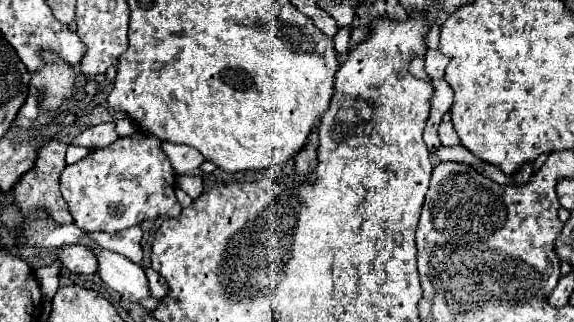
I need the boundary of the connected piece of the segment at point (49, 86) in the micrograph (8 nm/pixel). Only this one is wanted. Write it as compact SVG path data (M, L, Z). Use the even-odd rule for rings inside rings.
M45 52L45 66L31 76L31 86L45 94L41 110L55 112L61 108L63 100L71 98L77 90L75 86L75 72L69 64L57 60L55 54Z

